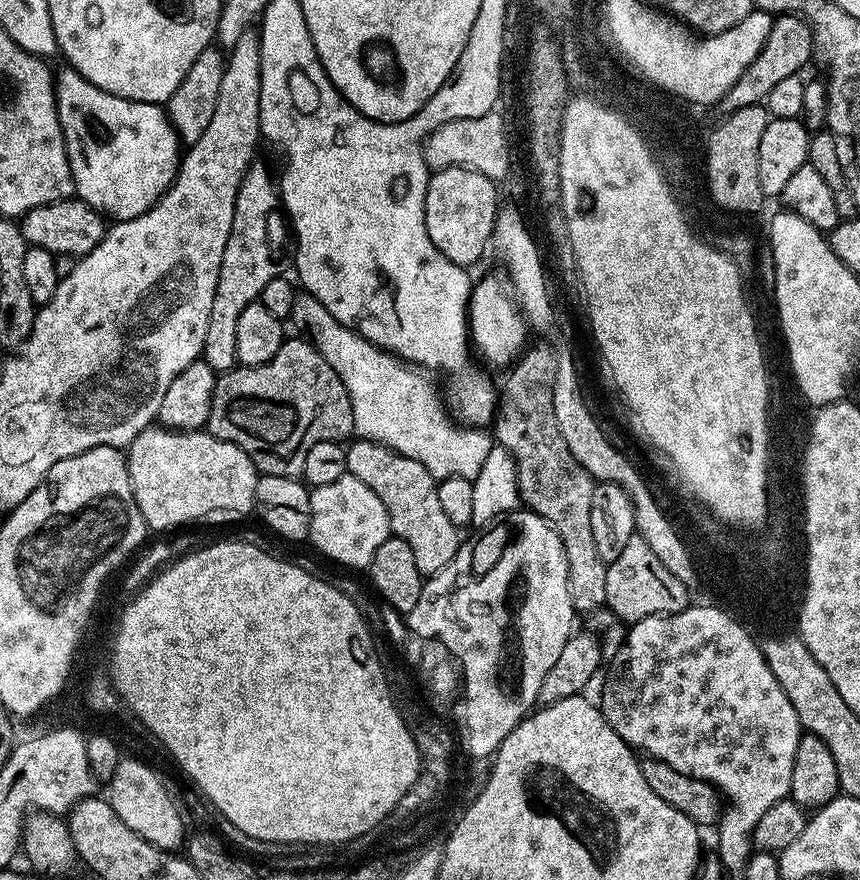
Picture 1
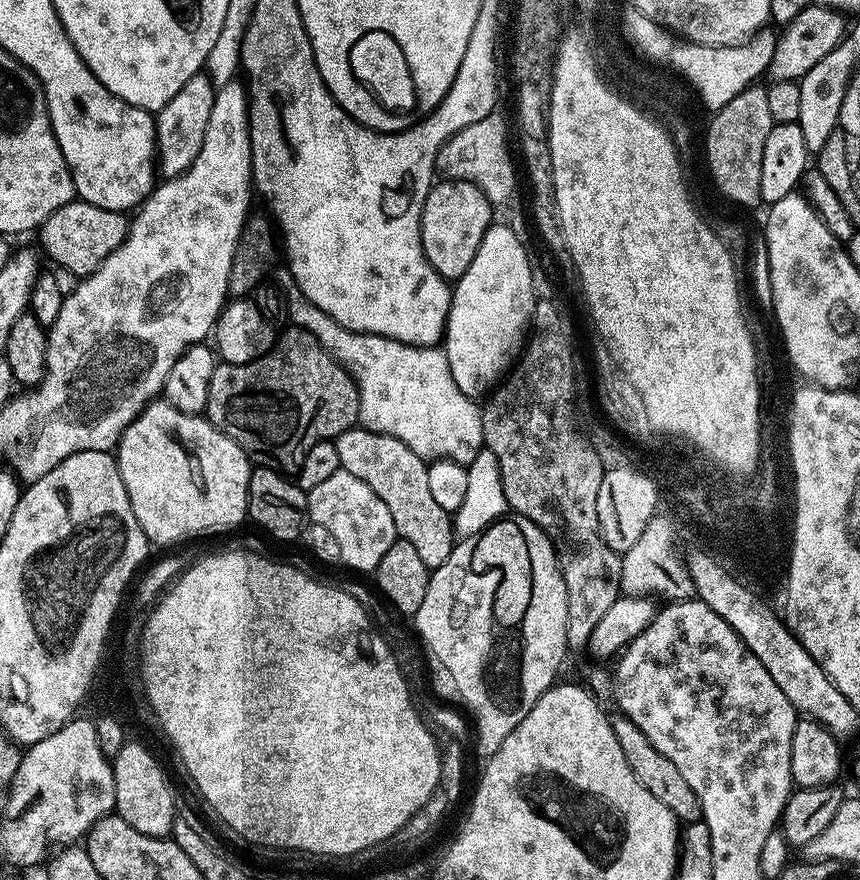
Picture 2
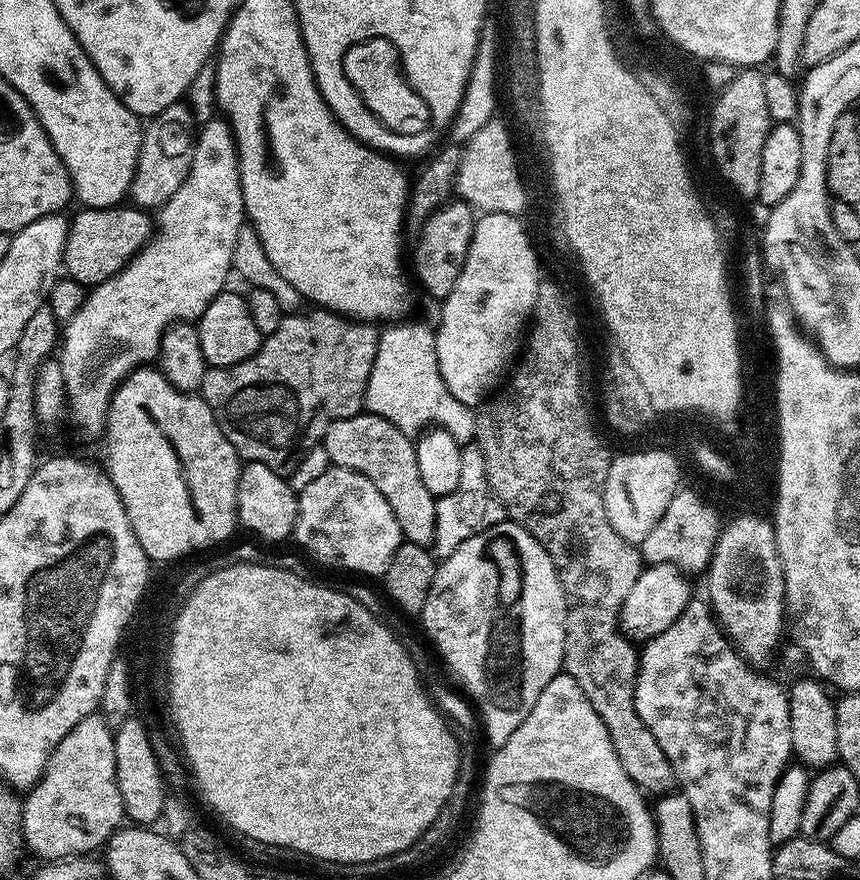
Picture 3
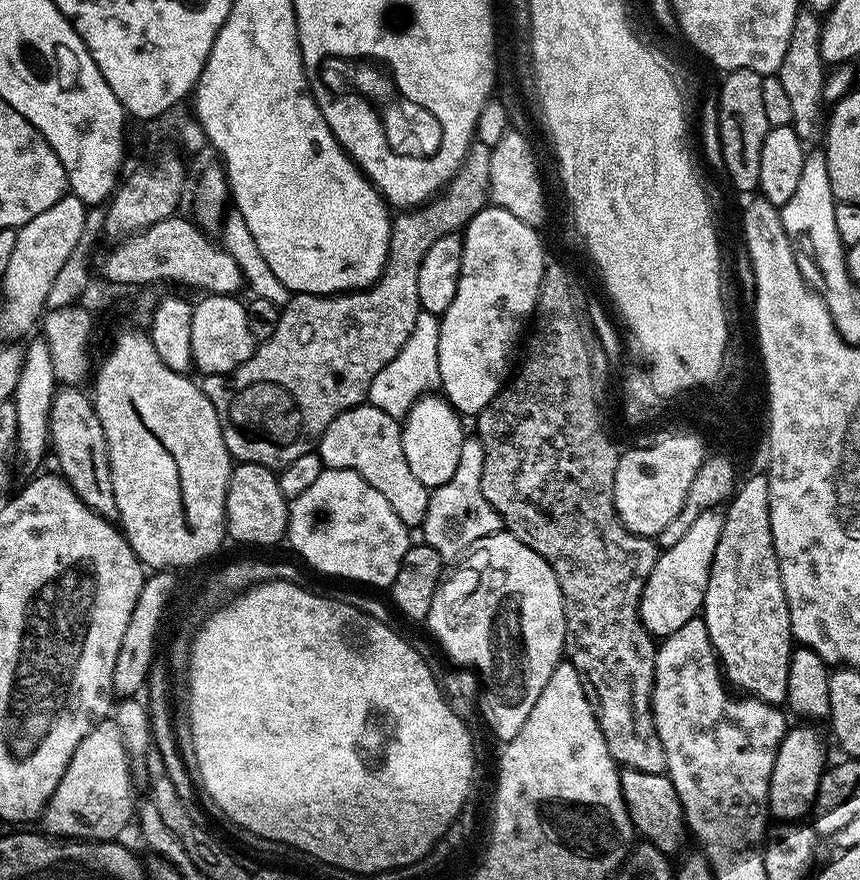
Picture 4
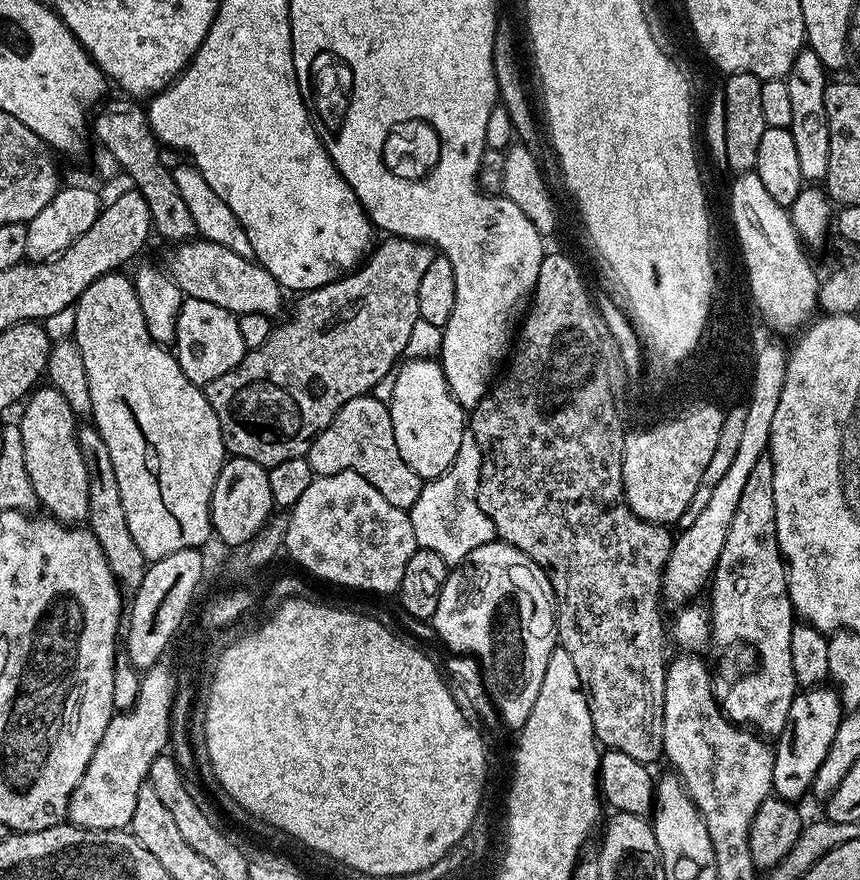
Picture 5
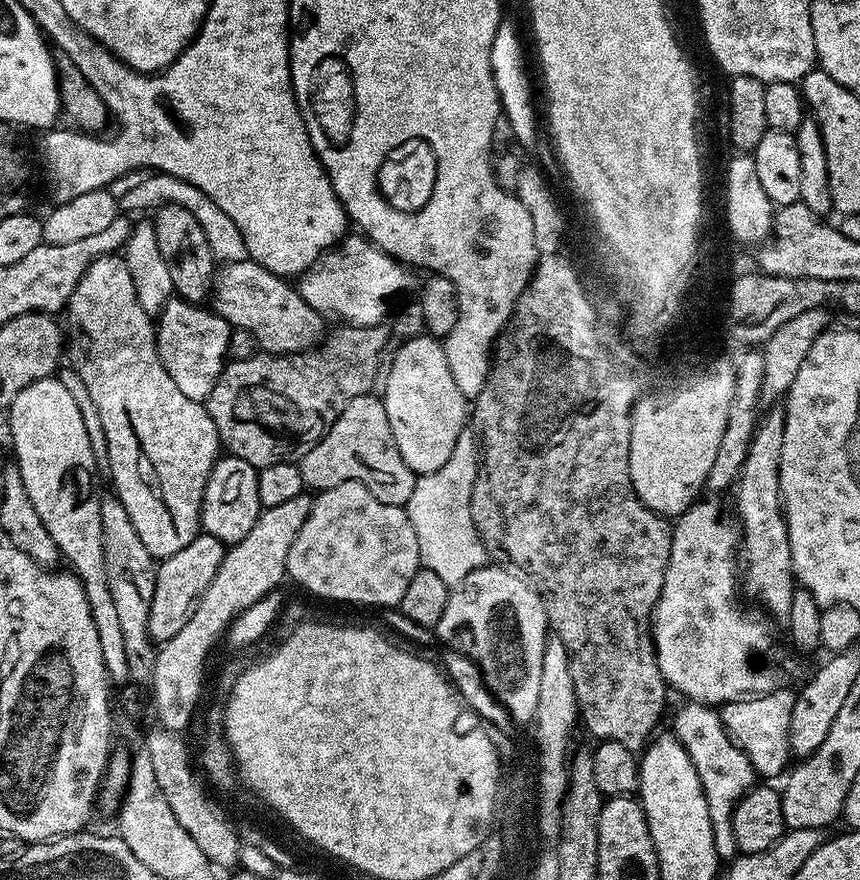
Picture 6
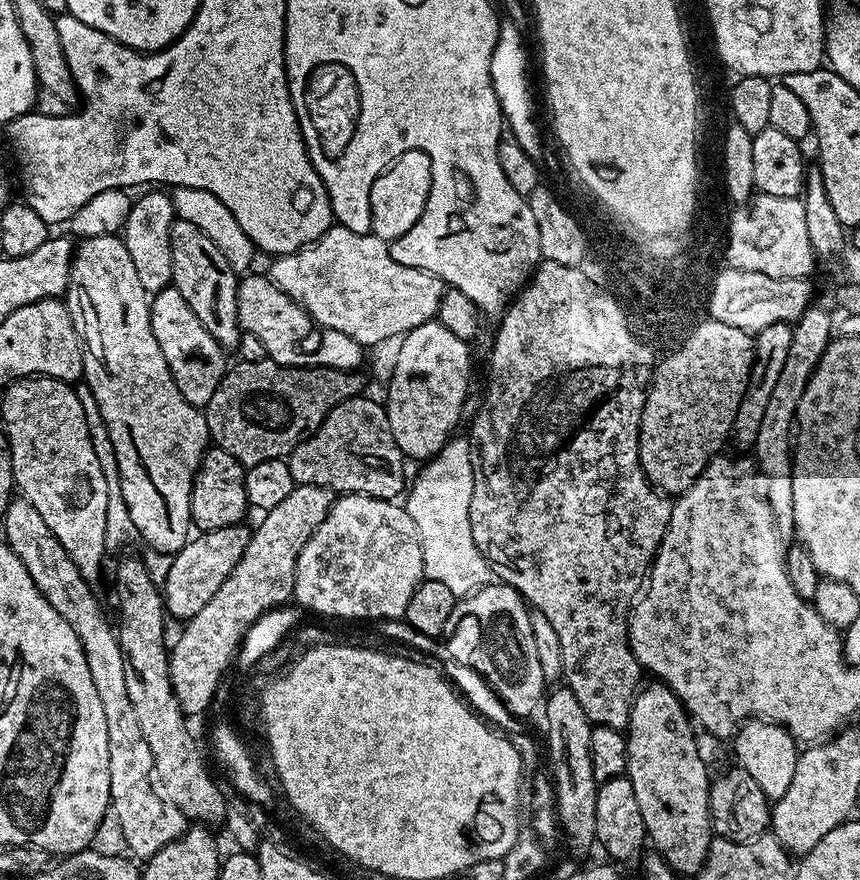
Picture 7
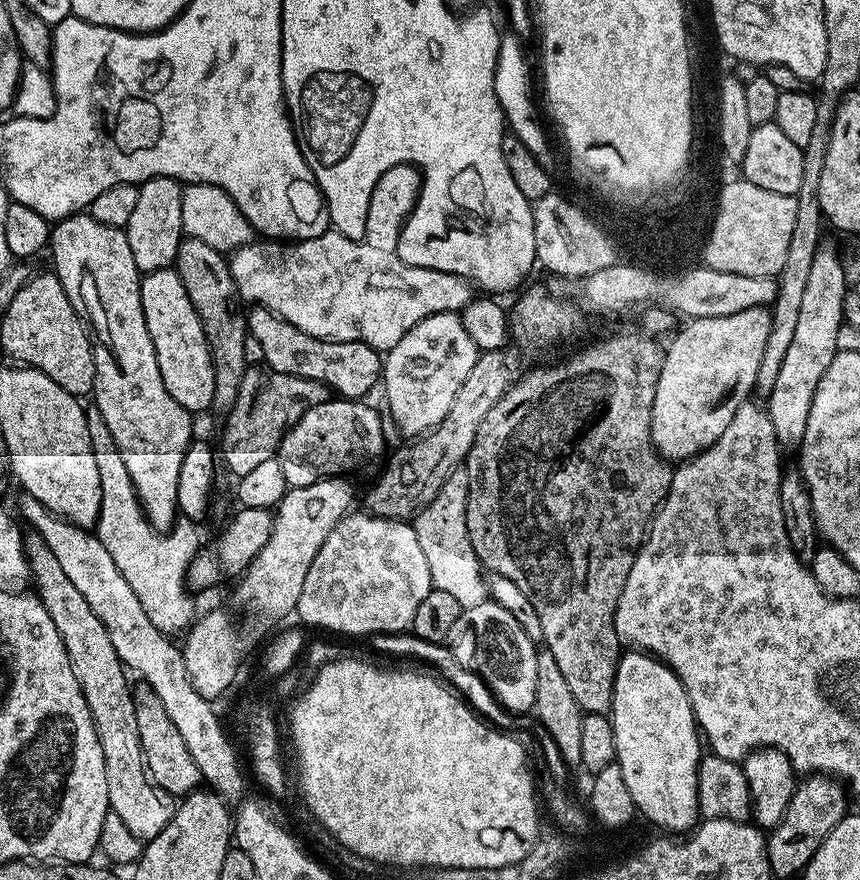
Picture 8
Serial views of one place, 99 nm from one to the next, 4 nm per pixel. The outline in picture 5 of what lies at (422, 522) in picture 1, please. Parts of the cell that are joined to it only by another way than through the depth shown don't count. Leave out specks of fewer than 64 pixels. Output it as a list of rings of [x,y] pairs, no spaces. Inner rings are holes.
[[[372,394],[346,402],[330,426],[316,435],[306,459],[316,476],[338,474],[342,470],[362,474],[362,478],[366,478],[366,482],[370,482],[370,486],[374,486],[390,506],[405,510],[412,509],[414,502],[418,502],[418,494],[425,485],[425,481],[406,466],[402,453],[398,451],[388,404]]]

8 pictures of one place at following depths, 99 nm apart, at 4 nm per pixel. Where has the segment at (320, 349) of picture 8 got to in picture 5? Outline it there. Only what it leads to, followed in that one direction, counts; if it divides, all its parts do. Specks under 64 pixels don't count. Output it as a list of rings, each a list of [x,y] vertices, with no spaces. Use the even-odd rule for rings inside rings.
[[[193,238],[175,245],[172,257],[166,263],[167,271],[187,298],[198,298],[202,302],[214,302],[222,310],[230,310],[237,317],[242,314],[258,314],[276,318],[284,304],[285,289],[280,287],[271,274],[255,259],[247,260],[226,246],[218,246],[203,238]]]

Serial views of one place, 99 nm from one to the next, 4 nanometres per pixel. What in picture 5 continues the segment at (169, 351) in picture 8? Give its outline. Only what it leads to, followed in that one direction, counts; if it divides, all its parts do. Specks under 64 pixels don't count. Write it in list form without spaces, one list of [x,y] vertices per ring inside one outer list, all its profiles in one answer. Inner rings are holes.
[[[185,299],[178,316],[174,355],[182,366],[182,374],[186,374],[190,382],[206,386],[214,382],[214,378],[222,378],[222,374],[234,370],[238,362],[242,362],[245,351],[236,313],[222,310],[222,306],[214,306],[214,302]]]

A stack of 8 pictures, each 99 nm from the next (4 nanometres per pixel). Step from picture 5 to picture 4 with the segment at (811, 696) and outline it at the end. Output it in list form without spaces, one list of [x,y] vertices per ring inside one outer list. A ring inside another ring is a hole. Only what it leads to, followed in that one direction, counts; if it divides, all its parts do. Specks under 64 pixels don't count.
[[[789,727],[778,746],[778,758],[774,758],[774,770],[770,774],[768,811],[780,822],[800,822],[811,813],[820,780],[826,771],[823,738],[812,729],[815,727],[800,727],[804,728]]]

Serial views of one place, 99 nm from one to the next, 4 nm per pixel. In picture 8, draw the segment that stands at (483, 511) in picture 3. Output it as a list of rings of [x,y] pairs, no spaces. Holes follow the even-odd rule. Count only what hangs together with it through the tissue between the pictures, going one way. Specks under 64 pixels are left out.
[[[457,470],[450,474],[450,478],[446,478],[442,490],[438,490],[436,497],[414,517],[414,527],[418,534],[418,546],[422,546],[422,554],[426,554],[433,588],[446,590],[446,594],[451,594],[459,602],[461,609],[473,608],[489,599],[486,576],[482,571],[480,559],[474,554],[474,546],[470,546],[470,534],[466,530],[467,501],[468,473],[464,470]]]

